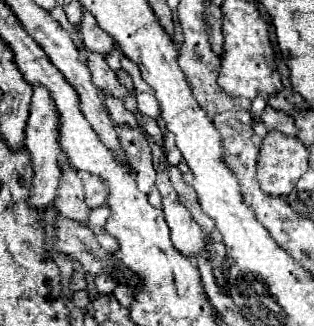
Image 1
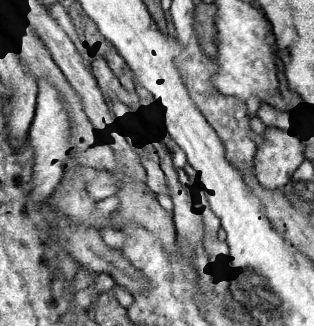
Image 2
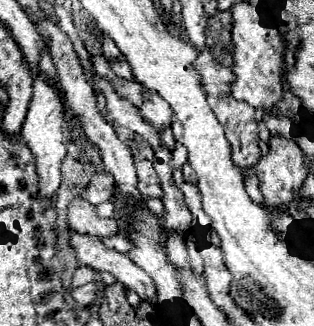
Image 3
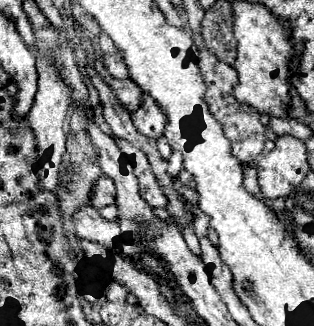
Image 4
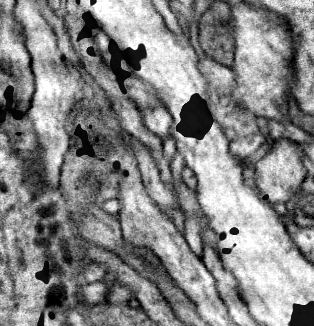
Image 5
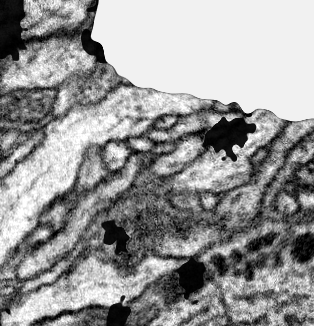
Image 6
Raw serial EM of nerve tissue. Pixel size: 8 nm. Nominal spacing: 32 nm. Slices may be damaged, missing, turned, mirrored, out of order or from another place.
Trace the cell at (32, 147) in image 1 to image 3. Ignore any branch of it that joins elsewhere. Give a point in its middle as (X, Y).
(42, 129)

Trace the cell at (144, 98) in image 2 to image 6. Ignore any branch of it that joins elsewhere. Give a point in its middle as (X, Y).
(115, 153)

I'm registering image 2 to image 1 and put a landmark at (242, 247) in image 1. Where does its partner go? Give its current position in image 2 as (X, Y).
(244, 242)

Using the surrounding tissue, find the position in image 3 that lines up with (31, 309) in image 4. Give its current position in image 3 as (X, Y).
(11, 315)

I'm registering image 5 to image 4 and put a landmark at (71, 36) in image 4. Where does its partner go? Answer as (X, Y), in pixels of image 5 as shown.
(68, 37)

